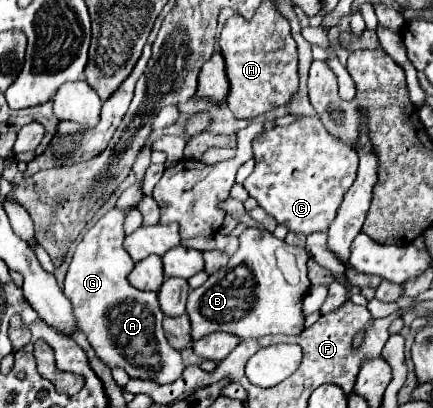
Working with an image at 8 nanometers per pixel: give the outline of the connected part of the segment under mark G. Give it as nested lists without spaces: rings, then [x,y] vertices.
[[[109,210],[103,218],[97,220],[97,224],[93,228],[87,230],[83,240],[75,248],[73,260],[71,260],[67,276],[65,276],[63,292],[71,300],[73,318],[77,322],[79,330],[87,336],[89,344],[93,346],[97,356],[107,366],[111,366],[111,368],[113,366],[123,366],[131,378],[153,378],[159,384],[169,384],[169,382],[175,382],[181,376],[183,362],[181,362],[179,350],[171,348],[167,338],[165,338],[165,346],[157,346],[157,354],[159,354],[159,366],[157,368],[131,364],[127,360],[127,356],[119,352],[117,342],[111,340],[111,332],[109,332],[111,318],[109,318],[109,312],[113,308],[121,306],[123,302],[141,302],[143,306],[155,306],[155,336],[159,338],[161,332],[163,332],[163,326],[161,326],[163,312],[161,312],[159,302],[157,302],[157,292],[137,290],[127,280],[129,272],[135,268],[135,262],[131,260],[131,256],[123,248],[123,240],[125,240],[123,220],[125,220],[125,214],[127,212],[121,212],[121,210]]]

